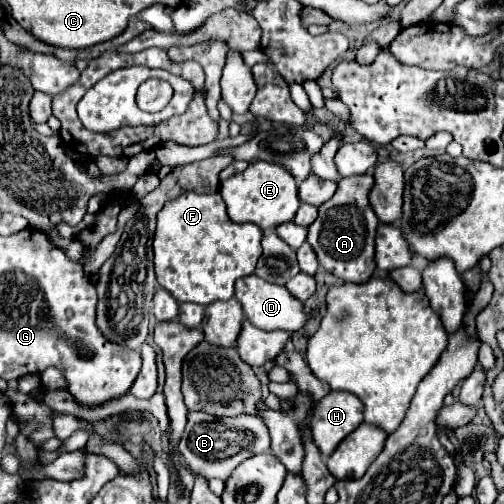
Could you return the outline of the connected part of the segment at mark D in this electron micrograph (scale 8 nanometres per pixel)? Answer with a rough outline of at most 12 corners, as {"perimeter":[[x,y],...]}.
{"perimeter":[[258,275],[236,281],[246,319],[264,329],[304,327],[304,303]]}

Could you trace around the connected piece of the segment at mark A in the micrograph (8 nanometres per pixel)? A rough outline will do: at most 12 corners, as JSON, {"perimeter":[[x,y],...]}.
{"perimeter":[[372,175],[318,207],[308,243],[332,275],[366,283],[378,217]]}

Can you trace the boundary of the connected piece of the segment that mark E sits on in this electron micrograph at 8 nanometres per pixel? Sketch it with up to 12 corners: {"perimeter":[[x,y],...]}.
{"perimeter":[[250,163],[220,183],[234,223],[262,231],[294,219],[298,185],[284,167]]}

